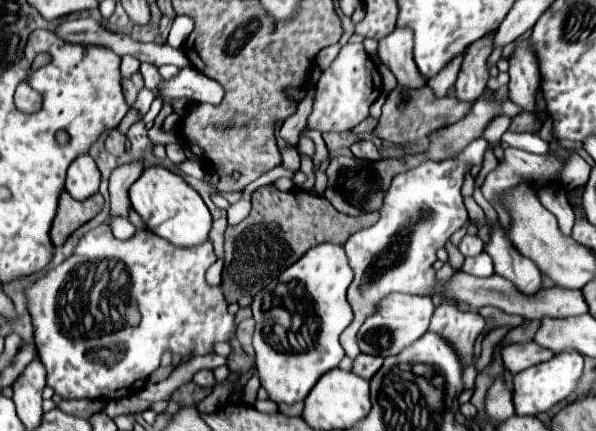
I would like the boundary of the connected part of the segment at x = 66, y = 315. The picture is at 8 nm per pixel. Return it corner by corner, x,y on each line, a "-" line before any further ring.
99,225
97,229
89,231
77,243
75,255
81,255
85,259
67,259
63,265
55,267
45,277
37,279
25,291
27,293
27,305
29,305
29,311
31,311
31,317
33,317
33,329
35,329
33,335
35,335
35,343
37,343
37,353
39,353
39,359
43,361
43,365
47,369
47,385
59,397
63,397
63,399
121,399
121,397
127,397
127,395
139,391
147,383
147,377
159,367
159,361
161,361
161,355
163,355
165,349
171,349
173,353
177,353
181,357
185,357
191,351
195,355
207,355
207,353
213,351
213,343
229,341
235,335
235,317
227,313
227,301
223,299
221,285
209,287
205,283
205,271
217,261
211,241
201,243
199,247
175,247
175,245
167,243
165,239
161,239
159,235
151,233
151,231
137,231
137,235
133,239
121,241
121,239
113,237
113,233
109,231
107,225

